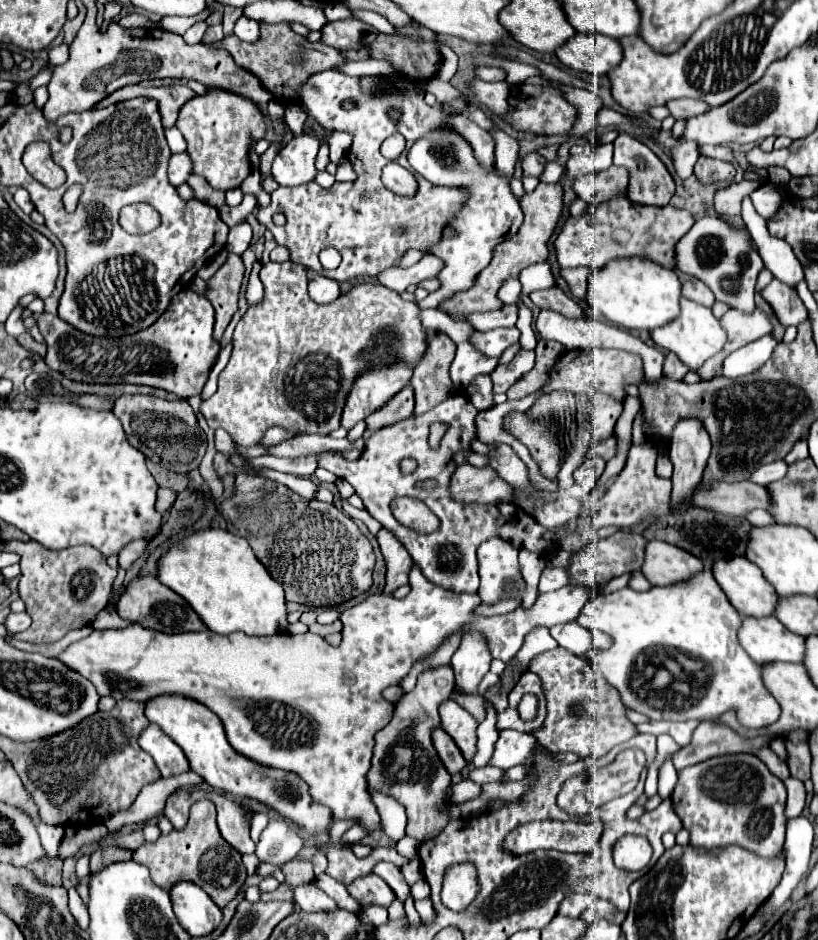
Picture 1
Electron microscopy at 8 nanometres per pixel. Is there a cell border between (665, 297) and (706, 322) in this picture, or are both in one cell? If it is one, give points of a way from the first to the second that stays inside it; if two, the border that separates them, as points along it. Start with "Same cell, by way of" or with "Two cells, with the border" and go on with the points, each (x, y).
Two cells, with the border (648, 335), (652, 331), (656, 331), (657, 328), (673, 323), (673, 320), (676, 320), (681, 315), (680, 301), (682, 297)

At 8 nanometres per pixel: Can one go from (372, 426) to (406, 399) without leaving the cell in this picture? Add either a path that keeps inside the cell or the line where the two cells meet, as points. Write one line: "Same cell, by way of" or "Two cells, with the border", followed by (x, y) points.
Same cell, by way of (389, 409)

